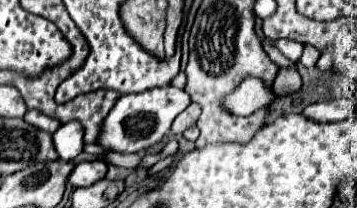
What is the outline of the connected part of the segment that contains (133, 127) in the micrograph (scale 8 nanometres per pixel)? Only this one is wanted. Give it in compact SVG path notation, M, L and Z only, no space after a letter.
M155 87L147 89L143 93L123 95L115 101L113 109L105 117L105 123L101 123L101 137L97 137L97 145L105 149L113 149L117 153L137 153L153 147L159 143L171 129L173 119L191 103L189 95L181 89L169 87Z

